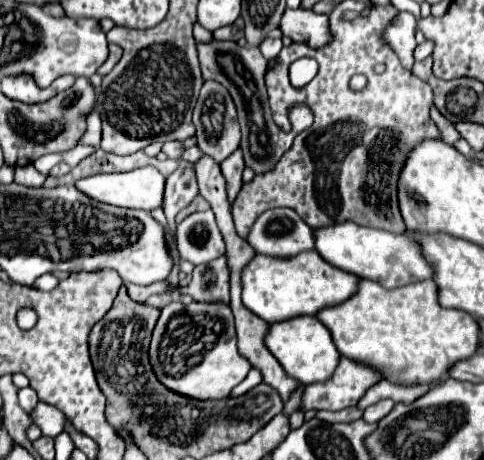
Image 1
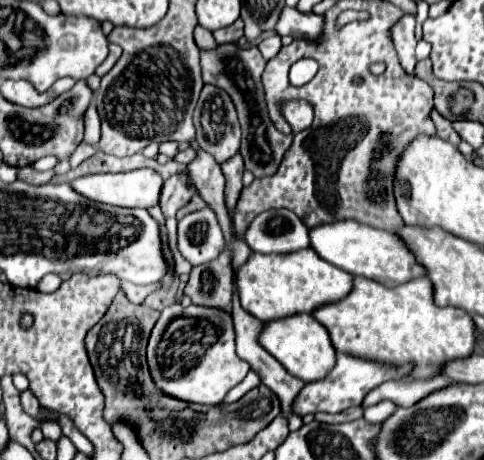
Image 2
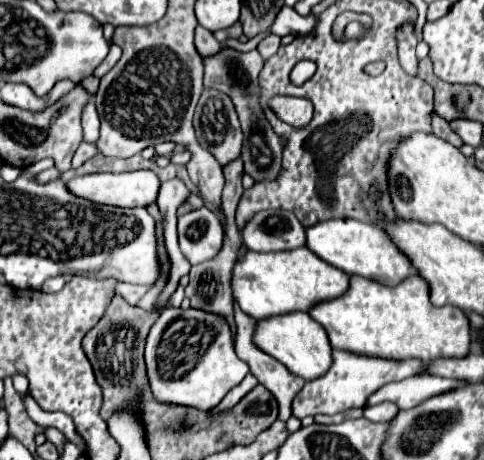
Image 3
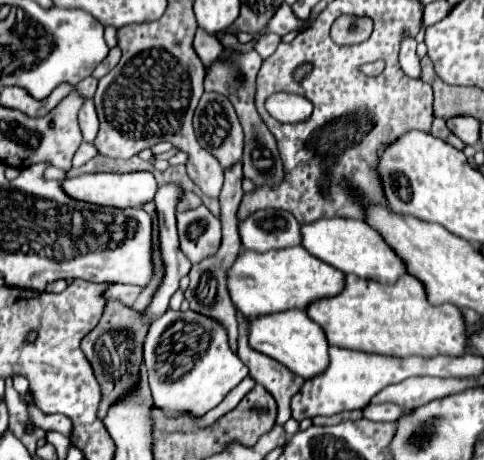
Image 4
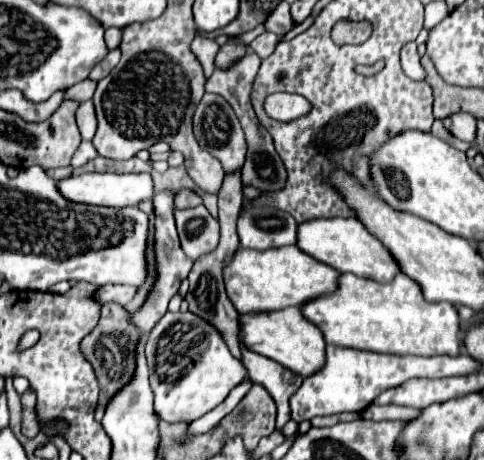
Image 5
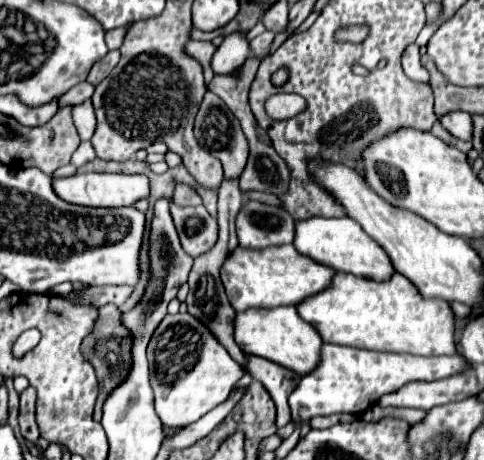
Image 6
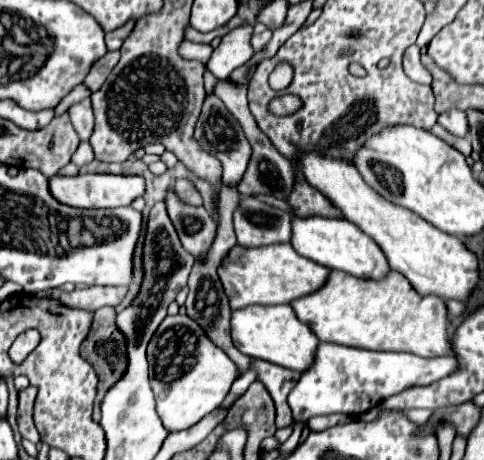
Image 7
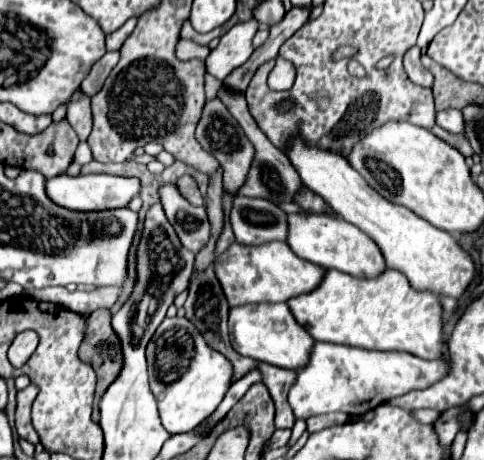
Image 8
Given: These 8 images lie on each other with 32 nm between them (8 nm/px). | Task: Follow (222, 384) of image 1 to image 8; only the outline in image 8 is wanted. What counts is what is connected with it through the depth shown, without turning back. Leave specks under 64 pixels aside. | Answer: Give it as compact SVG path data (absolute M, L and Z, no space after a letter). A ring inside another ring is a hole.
M186 316L164 318L146 348L146 358L150 388L158 402L160 420L170 434L188 432L208 418L226 396L234 378L232 362L208 346L198 328Z

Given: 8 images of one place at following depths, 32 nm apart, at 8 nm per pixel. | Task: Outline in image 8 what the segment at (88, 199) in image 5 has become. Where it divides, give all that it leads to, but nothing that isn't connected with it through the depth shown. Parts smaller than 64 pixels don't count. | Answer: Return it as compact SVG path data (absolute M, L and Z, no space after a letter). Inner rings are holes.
M80 174L80 176L54 176L46 180L46 192L56 200L56 204L72 210L106 210L106 208L120 208L128 206L128 202L140 194L140 180L138 178L124 178L112 174Z

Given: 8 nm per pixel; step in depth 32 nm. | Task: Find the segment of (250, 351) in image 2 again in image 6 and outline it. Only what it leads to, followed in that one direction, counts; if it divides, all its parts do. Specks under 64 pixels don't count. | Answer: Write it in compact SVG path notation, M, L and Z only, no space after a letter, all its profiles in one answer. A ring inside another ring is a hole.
M246 354L246 372L250 372L252 380L258 380L268 394L272 396L276 408L278 408L278 416L276 416L276 426L282 428L290 422L290 406L288 406L288 396L294 392L294 388L300 384L302 376L286 370L284 366L272 362L272 360L264 360L260 356L250 356Z

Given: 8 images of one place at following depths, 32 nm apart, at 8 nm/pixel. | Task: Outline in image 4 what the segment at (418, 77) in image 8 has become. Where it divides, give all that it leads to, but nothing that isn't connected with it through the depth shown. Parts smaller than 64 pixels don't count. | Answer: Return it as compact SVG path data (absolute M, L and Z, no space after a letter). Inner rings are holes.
M410 36L404 38L400 44L400 66L408 76L412 78L420 76L420 58L416 56L416 40Z

